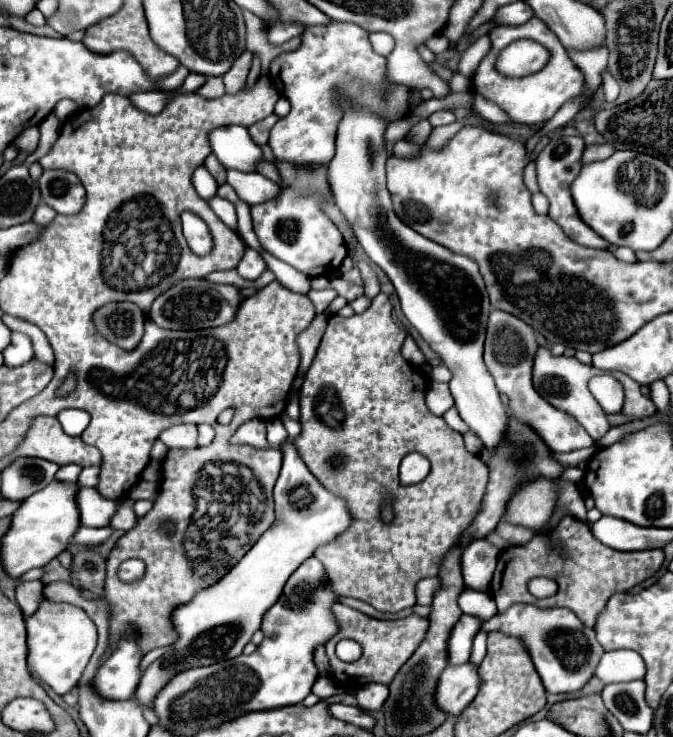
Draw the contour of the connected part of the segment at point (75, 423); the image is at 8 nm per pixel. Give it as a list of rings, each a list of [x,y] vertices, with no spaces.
[[[65,409],[57,415],[61,427],[69,433],[69,435],[75,435],[79,437],[87,425],[89,425],[89,415],[85,411],[79,411],[79,409]]]

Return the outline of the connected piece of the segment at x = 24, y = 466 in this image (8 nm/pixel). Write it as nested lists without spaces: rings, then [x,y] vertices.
[[[21,457],[1,473],[1,493],[5,499],[23,501],[31,493],[47,487],[55,479],[57,469],[51,461]]]

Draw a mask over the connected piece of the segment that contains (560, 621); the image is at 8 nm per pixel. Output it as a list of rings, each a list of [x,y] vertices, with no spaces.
[[[519,603],[485,621],[483,629],[517,637],[527,647],[547,693],[579,691],[595,673],[595,667],[605,653],[595,639],[595,631],[585,627],[571,609],[541,609],[537,605]]]

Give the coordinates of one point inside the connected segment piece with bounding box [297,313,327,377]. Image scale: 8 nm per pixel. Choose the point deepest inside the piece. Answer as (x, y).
(309, 340)

